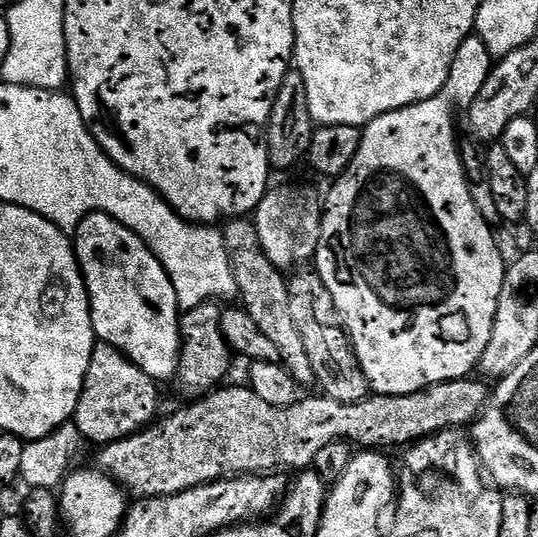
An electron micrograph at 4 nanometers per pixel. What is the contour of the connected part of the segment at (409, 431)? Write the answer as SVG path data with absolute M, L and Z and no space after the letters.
M467 378L433 384L412 394L371 394L355 404L341 404L325 394L317 394L311 400L302 398L292 406L281 408L268 406L268 402L264 402L264 398L256 395L249 386L226 387L219 387L210 395L195 399L191 408L182 408L179 412L172 413L167 420L159 419L125 440L109 441L103 447L106 449L98 456L97 471L106 473L134 498L175 496L201 484L210 484L213 480L228 480L232 476L274 474L279 470L286 470L282 468L309 469L316 454L320 454L320 450L324 450L324 446L329 444L349 442L354 446L359 444L357 447L362 450L378 450L390 448L393 444L410 446L425 440L427 436L435 436L437 432L462 430L465 424L473 425L482 415L482 409L486 407L491 393L489 387L477 384L474 378Z

